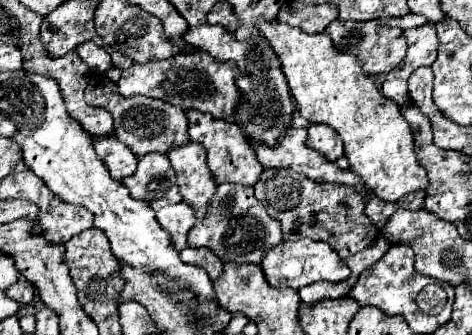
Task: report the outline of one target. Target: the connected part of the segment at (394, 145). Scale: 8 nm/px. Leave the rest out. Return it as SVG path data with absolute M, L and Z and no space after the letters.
M264 18L256 22L256 28L280 58L300 114L308 122L326 124L340 134L350 170L364 180L370 192L380 200L398 200L398 196L428 188L426 168L416 158L408 122L402 118L398 104L384 98L374 80L362 74L356 58L340 54L324 32L304 34L288 24L268 22Z

